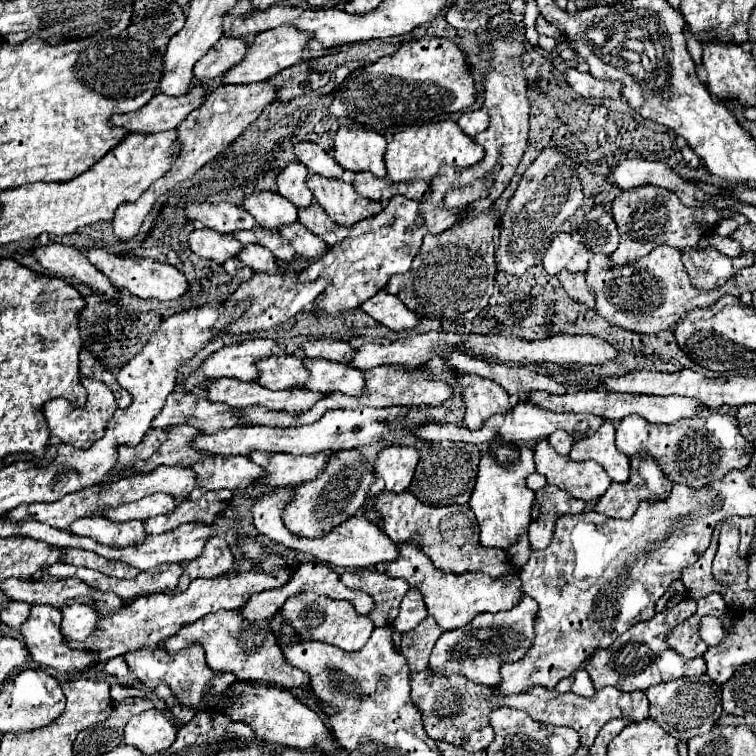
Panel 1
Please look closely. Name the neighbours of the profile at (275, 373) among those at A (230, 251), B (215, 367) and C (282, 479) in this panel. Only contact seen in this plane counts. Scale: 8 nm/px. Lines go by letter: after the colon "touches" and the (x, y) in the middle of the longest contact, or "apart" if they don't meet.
A: apart
B: touches (264, 359)
C: apart

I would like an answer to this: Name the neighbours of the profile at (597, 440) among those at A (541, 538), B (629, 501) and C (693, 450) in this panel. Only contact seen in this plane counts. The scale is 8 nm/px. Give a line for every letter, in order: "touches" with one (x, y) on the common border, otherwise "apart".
A: apart
B: touches (629, 474)
C: touches (615, 444)

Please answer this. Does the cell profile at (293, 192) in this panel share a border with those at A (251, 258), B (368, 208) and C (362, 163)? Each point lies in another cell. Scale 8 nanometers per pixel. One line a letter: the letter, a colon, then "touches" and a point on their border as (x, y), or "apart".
A: apart
B: touches (309, 188)
C: apart

